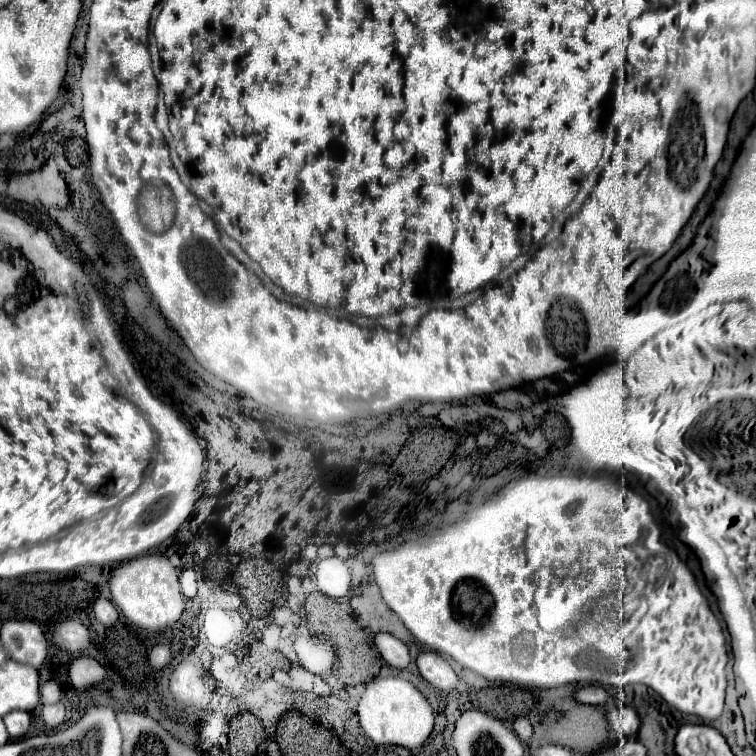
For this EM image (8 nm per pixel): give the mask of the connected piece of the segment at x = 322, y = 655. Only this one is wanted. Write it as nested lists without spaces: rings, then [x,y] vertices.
[[[298,631],[296,649],[300,665],[314,675],[326,675],[334,667],[332,645],[320,637],[312,637],[308,631]]]

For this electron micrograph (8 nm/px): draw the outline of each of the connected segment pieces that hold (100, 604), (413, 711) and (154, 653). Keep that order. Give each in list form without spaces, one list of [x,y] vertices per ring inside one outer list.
[[[98,599],[98,601],[94,603],[94,615],[96,615],[96,619],[98,619],[100,623],[104,623],[106,627],[114,627],[116,621],[118,621],[118,611],[116,611],[116,607],[112,605],[112,601],[108,601],[108,599]]]
[[[374,677],[358,703],[358,719],[364,733],[376,745],[402,745],[406,749],[424,745],[434,727],[434,711],[426,697],[410,681],[400,677]]]
[[[156,645],[148,655],[148,663],[152,669],[164,669],[170,663],[170,647],[168,645]]]

